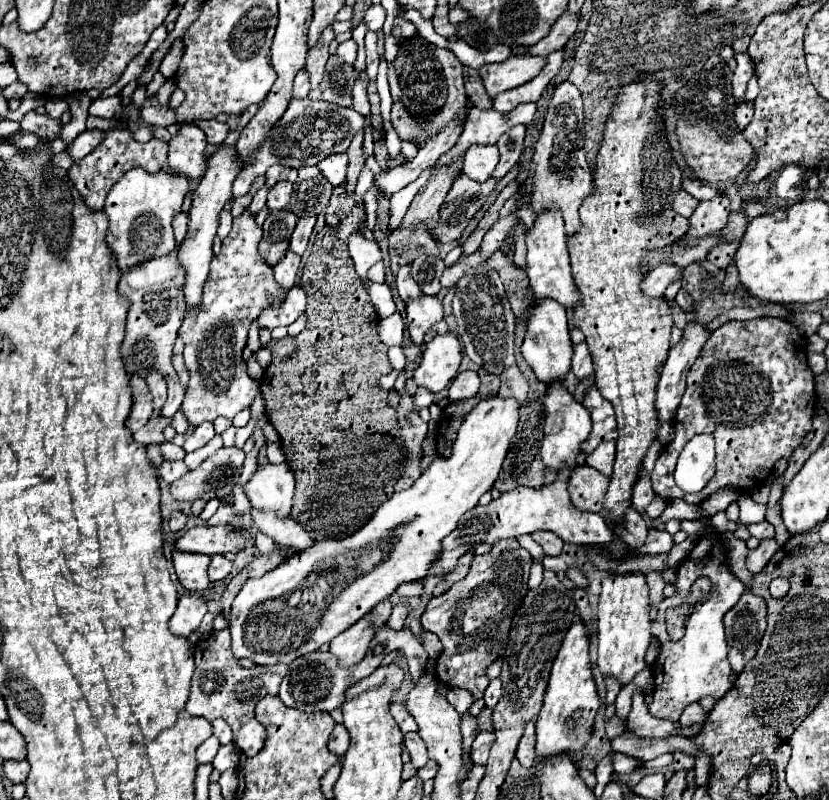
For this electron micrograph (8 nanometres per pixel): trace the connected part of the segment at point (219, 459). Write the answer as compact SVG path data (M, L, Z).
M222 447L208 457L198 469L188 471L184 477L170 485L172 497L178 501L194 501L198 497L226 497L238 481L238 469L244 463L244 451L238 447Z

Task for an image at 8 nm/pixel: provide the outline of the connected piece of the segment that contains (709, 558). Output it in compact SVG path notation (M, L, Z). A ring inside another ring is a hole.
M700 539L692 553L680 563L678 567L678 587L683 585L683 592L689 592L694 581L700 575L708 575L712 581L712 591L704 599L700 599L694 605L694 611L690 615L686 635L680 641L670 641L665 624L666 610L675 605L675 602L684 602L687 596L677 594L676 596L665 598L659 605L657 620L652 622L652 636L657 638L660 644L660 655L652 665L652 675L654 675L654 701L648 707L652 717L664 719L664 721L678 721L682 711L700 701L702 697L714 697L722 699L730 689L730 665L726 659L726 637L724 637L724 625L722 617L728 609L732 609L740 595L744 593L744 583L732 575L724 561L724 545L720 539ZM686 583L686 585L684 585Z

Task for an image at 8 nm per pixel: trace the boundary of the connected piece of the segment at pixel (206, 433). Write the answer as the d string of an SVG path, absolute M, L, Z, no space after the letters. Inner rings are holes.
M202 423L202 425L196 427L196 431L194 431L190 437L186 437L184 449L186 449L188 453L190 453L190 451L196 451L196 449L204 447L204 445L214 437L214 435L216 435L216 433L214 433L212 423Z

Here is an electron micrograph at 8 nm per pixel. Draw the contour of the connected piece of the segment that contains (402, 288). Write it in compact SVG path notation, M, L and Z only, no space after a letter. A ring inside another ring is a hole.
M402 267L400 273L396 275L396 287L398 287L398 293L400 293L400 299L402 301L408 301L408 299L418 299L422 295L420 287L414 283L414 279L410 277L410 267Z

